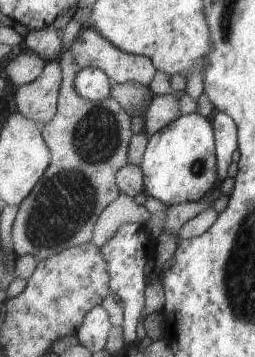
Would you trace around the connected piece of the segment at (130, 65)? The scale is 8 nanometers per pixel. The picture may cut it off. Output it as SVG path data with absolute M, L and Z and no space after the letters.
M92 26L84 27L78 38L73 42L70 50L73 52L76 62L82 68L94 66L102 69L112 81L118 82L118 84L123 82L140 82L143 85L148 85L152 82L154 74L156 74L157 68L151 58L123 51Z

